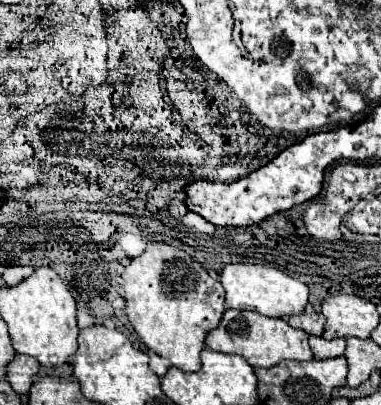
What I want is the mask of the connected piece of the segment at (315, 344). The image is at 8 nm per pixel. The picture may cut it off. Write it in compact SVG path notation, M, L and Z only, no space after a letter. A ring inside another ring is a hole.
M310 336L310 348L314 352L314 356L318 360L328 360L328 358L338 358L344 356L344 348L346 348L346 340L344 338L336 338L332 342L320 338L320 336Z

